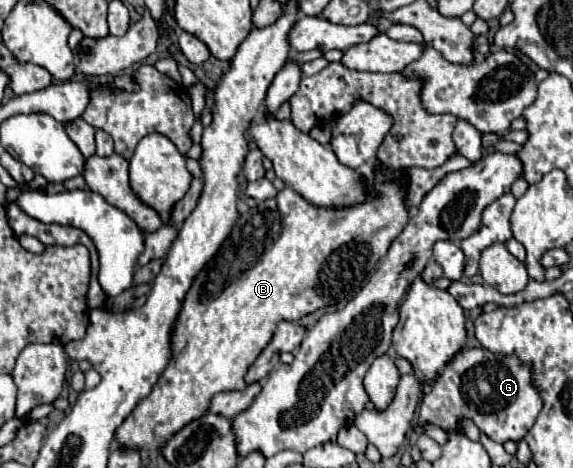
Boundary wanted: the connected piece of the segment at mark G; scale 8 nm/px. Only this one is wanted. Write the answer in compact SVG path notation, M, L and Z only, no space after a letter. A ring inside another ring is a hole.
M468 348L446 366L432 392L422 396L418 422L432 422L444 430L452 430L460 416L468 416L488 438L504 444L506 440L522 440L534 426L542 406L540 388L532 380L532 364L520 362L516 356L496 356L486 348Z

